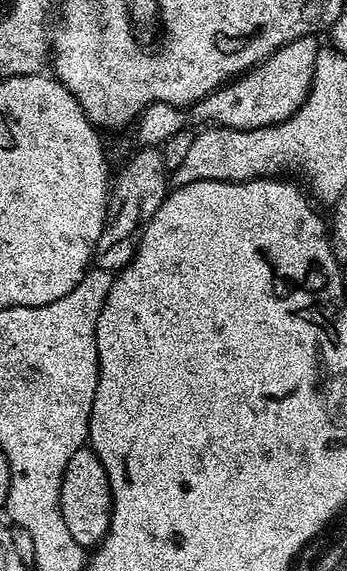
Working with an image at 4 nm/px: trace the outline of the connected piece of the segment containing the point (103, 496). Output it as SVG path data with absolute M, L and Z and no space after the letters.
M85 447L74 451L74 455L70 455L70 463L66 463L66 471L62 475L60 506L62 519L75 541L86 551L99 545L110 527L112 492L110 479L106 475L106 467L102 467L98 455L92 448Z

